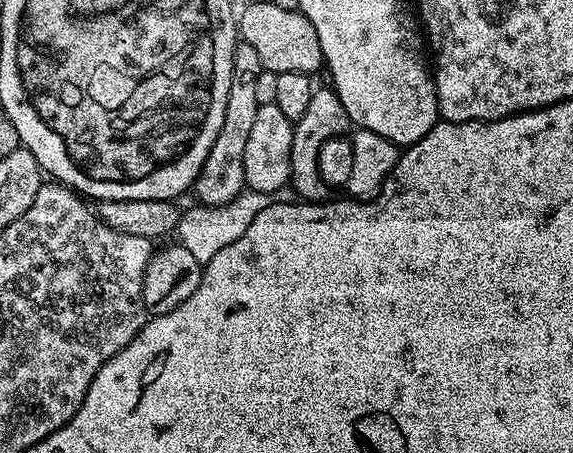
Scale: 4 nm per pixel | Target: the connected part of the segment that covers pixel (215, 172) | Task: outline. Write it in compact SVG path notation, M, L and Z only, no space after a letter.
M237 42L232 54L232 76L230 77L230 93L226 97L226 113L222 117L222 129L218 129L218 137L214 137L214 145L210 145L210 153L202 165L194 184L195 202L214 207L226 205L245 190L244 166L242 157L246 153L246 141L250 137L250 128L254 125L254 116L258 114L260 102L256 96L258 73L264 71L262 61L258 61L258 52L254 45Z

